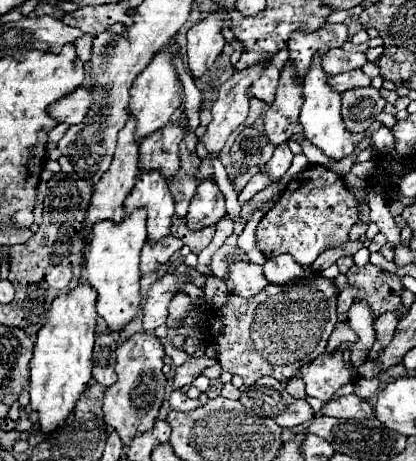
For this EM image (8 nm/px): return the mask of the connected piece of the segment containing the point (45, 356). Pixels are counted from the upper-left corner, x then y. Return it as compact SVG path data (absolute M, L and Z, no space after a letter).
M80 281L74 289L58 295L50 303L46 325L36 335L34 355L30 361L30 407L38 411L42 431L52 431L64 423L92 379L96 319L96 289L86 281Z

